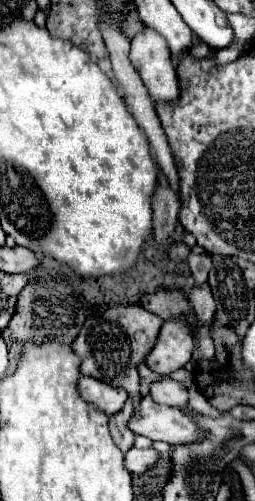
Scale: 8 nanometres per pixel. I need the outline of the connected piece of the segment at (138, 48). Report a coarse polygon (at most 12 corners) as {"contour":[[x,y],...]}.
{"contour":[[143,26],[129,58],[155,102],[177,98],[171,52]]}

